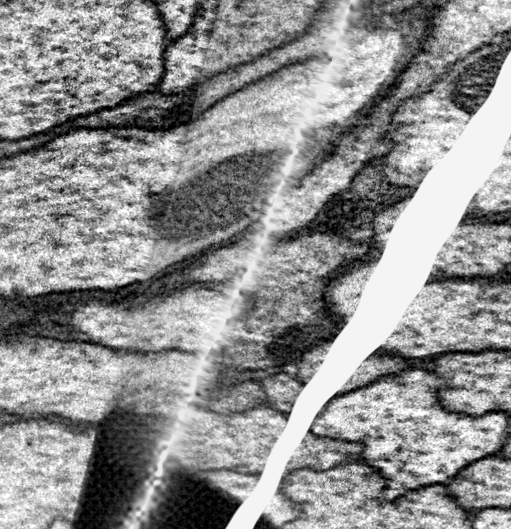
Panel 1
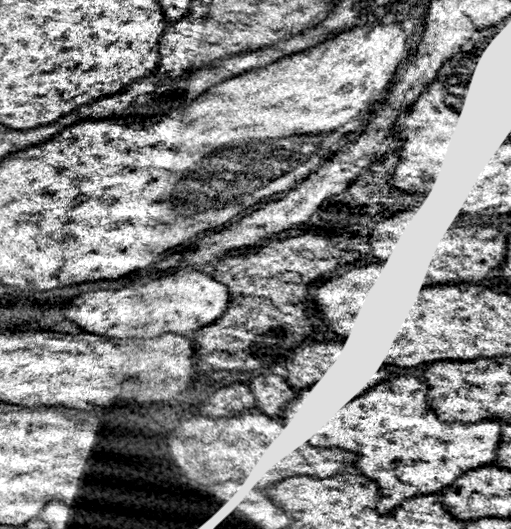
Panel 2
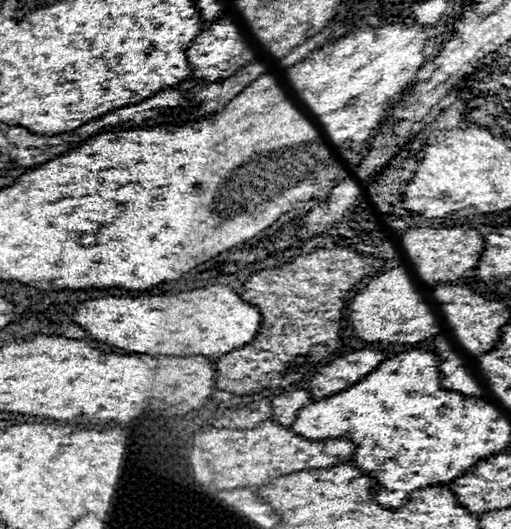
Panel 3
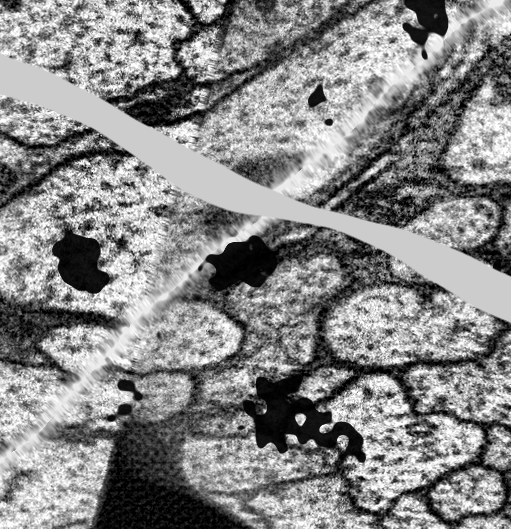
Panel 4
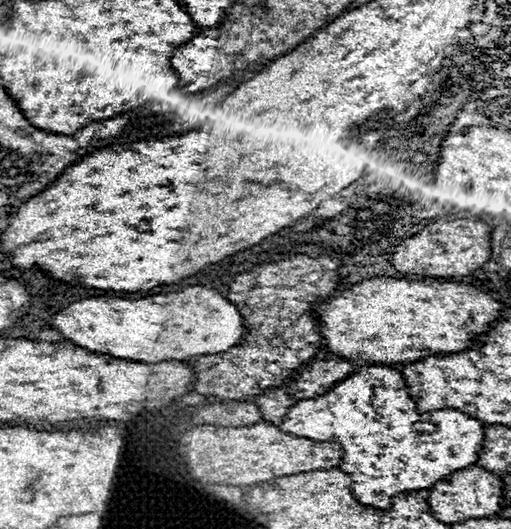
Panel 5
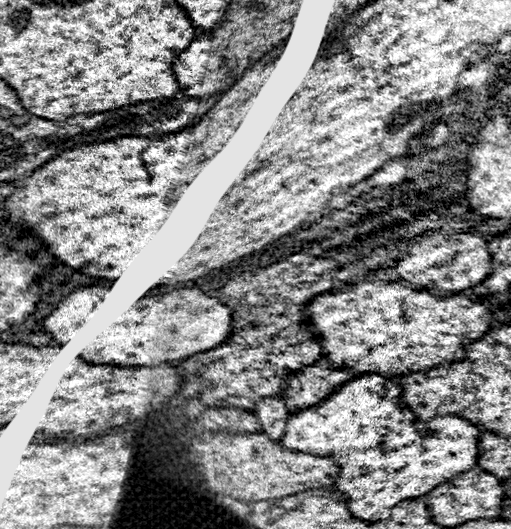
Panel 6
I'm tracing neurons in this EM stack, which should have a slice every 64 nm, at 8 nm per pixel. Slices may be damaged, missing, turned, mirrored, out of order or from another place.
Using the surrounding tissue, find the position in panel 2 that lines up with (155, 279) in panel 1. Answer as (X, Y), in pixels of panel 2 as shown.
(152, 265)

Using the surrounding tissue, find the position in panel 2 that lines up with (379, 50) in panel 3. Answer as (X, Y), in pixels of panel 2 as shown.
(382, 34)

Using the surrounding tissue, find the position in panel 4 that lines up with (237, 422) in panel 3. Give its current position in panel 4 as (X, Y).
(230, 429)

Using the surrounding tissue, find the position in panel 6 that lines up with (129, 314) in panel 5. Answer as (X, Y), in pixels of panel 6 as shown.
(130, 316)

